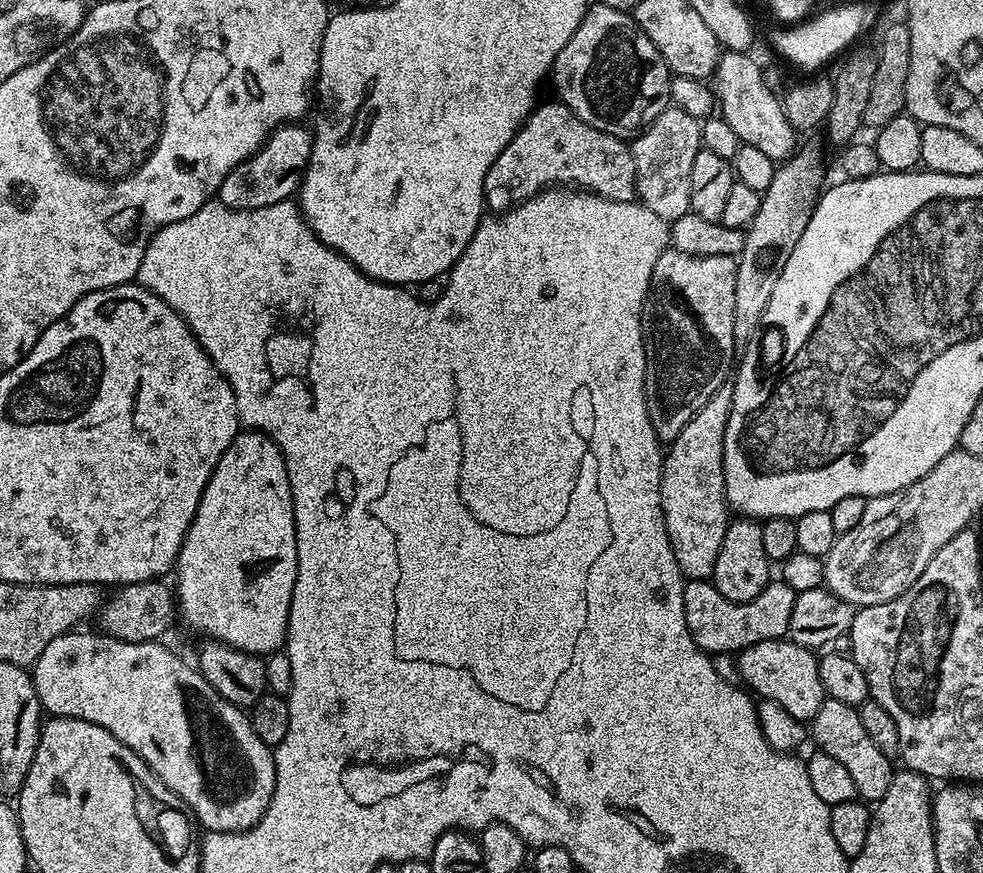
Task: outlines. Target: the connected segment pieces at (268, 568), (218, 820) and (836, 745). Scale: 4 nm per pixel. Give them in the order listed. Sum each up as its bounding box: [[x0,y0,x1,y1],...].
[[174,431,298,654],[31,630,276,832],[810,699,894,802]]

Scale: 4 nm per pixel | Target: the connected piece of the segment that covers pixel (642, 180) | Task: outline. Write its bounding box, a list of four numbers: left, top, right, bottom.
[631,106,702,222]

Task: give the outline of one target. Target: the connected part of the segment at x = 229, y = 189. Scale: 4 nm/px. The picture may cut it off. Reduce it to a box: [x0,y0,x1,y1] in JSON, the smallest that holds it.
[218,122,314,208]

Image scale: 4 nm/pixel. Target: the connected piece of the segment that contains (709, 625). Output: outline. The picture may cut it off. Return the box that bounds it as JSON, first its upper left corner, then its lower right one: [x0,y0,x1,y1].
[684,578,797,654]

